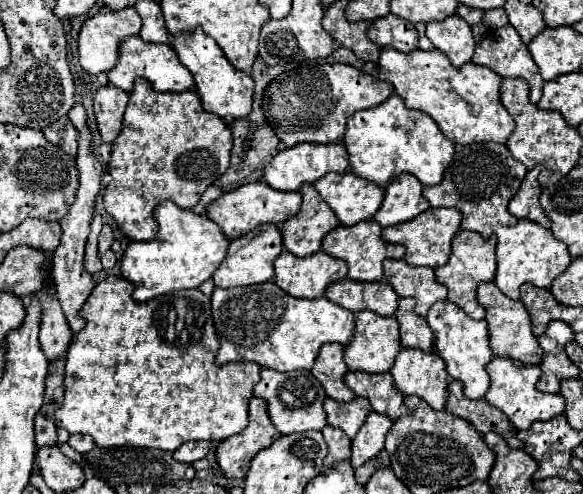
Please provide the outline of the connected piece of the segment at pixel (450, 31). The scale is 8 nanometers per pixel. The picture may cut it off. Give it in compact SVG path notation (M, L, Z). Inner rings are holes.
M450 16L444 22L428 22L426 36L434 48L442 50L450 62L458 68L470 62L474 54L474 38L470 26L460 16Z

